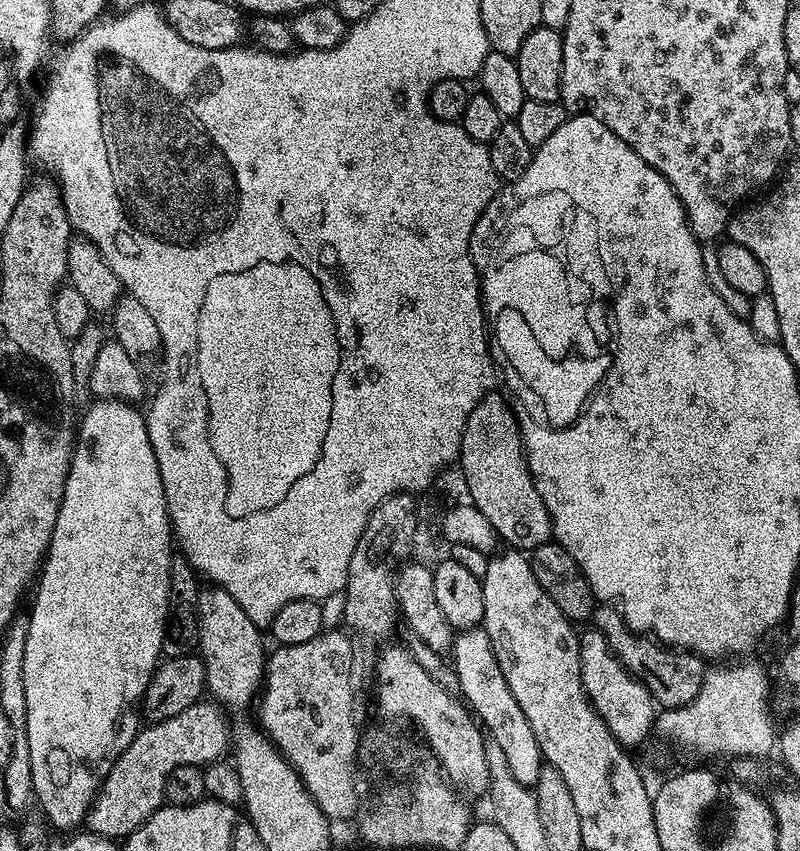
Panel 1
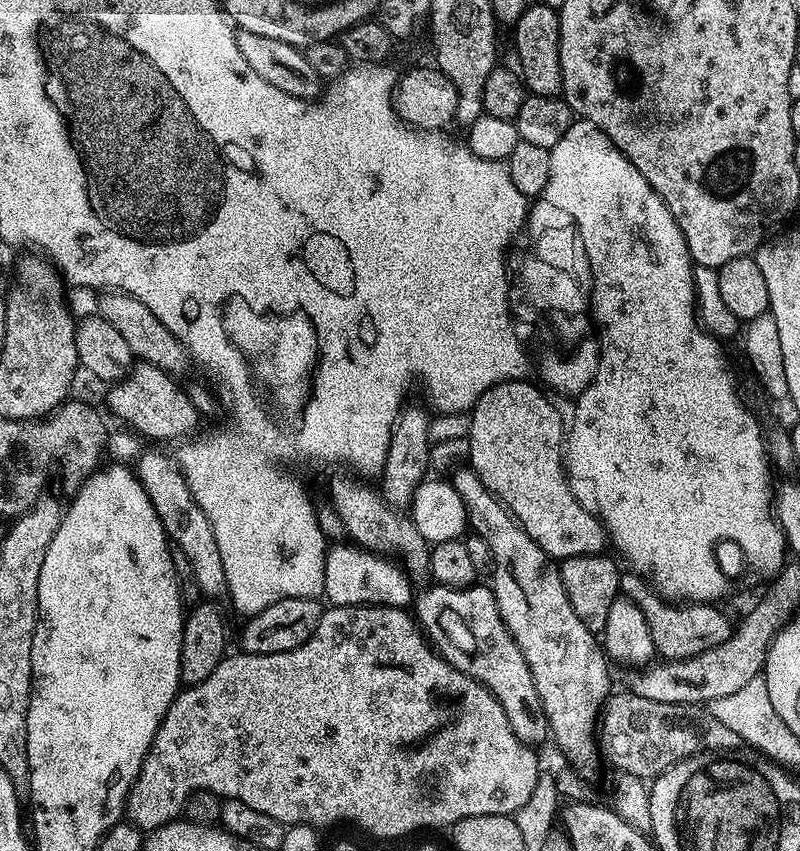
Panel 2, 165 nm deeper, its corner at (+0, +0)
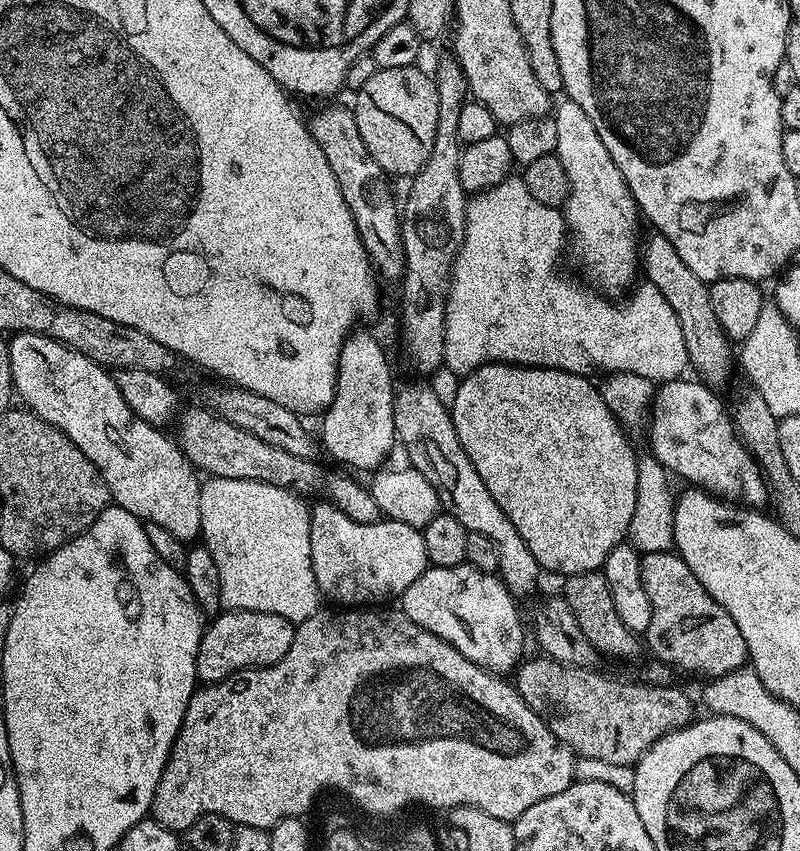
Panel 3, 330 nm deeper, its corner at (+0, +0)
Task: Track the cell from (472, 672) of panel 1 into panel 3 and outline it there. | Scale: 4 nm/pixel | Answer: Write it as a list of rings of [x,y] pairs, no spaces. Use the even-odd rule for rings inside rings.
[[[467,562],[458,566],[428,567],[418,578],[414,578],[414,582],[410,582],[410,586],[406,586],[406,590],[398,597],[398,604],[404,616],[410,618],[410,622],[430,630],[430,634],[454,646],[454,650],[458,650],[462,658],[470,658],[470,662],[474,662],[479,668],[484,668],[488,672],[511,673],[525,655],[523,654],[524,624],[520,621],[519,610],[516,609],[517,597],[509,592],[499,575],[473,568]]]

